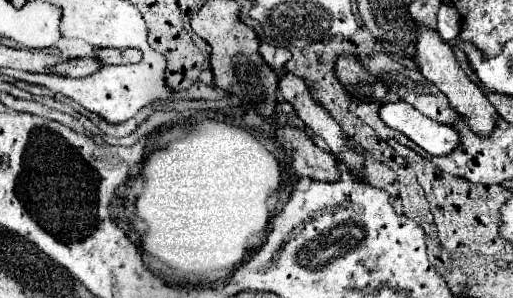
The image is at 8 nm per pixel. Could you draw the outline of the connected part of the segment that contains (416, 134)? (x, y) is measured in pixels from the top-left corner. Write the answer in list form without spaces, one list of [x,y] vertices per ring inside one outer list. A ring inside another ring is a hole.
[[[404,101],[382,105],[380,117],[388,127],[404,133],[434,157],[450,155],[454,149],[460,147],[458,131],[424,117],[420,111]]]

